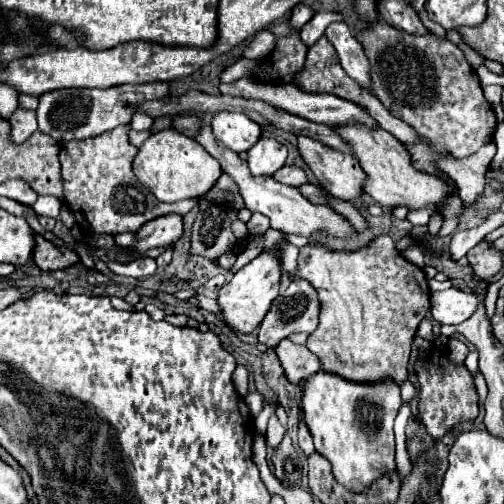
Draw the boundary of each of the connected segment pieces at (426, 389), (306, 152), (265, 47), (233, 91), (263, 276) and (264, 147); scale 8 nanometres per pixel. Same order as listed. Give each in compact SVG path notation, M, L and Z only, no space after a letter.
M434 348L430 352L430 368L424 368L422 362L418 360L414 370L418 372L418 382L420 382L420 418L434 440L442 438L456 424L474 420L478 416L478 394L472 376L466 370L466 366L462 364L456 366L448 358L448 350Z
M298 136L298 150L326 192L350 202L364 196L364 182L368 176L356 158L328 148L308 136Z
M269 31L258 33L244 48L243 56L248 59L266 58L275 47L274 35Z
M240 78L236 82L230 84L218 84L220 94L230 94L230 96L240 96L240 98L248 98L248 100L262 100L274 108L286 110L290 114L296 114L300 118L312 120L312 122L320 122L320 124L328 124L328 126L368 126L368 128L380 128L380 124L368 114L368 110L364 110L364 106L358 106L350 100L344 98L336 98L334 94L308 94L304 90L300 90L294 84L280 84L280 86L272 86L272 84L264 84L260 80L254 78Z
M276 244L272 250L260 252L250 264L246 264L242 270L238 270L232 280L222 286L218 294L218 304L222 308L222 316L228 326L232 326L238 332L252 332L270 310L272 300L278 296L280 290L280 278L282 278L282 260L280 260L280 246Z
M262 136L250 150L248 150L248 166L250 172L256 176L272 176L280 170L286 162L286 146L280 144L276 138Z

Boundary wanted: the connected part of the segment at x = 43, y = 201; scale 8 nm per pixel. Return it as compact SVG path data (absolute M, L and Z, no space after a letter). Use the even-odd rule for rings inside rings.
M38 196L38 200L34 202L34 212L40 216L52 216L56 218L60 212L60 200L54 196Z

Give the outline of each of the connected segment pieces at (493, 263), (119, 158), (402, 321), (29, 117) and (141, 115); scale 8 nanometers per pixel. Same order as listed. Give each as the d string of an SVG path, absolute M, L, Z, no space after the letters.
M484 242L476 244L466 254L466 258L474 270L474 278L478 280L486 280L502 268L502 254L498 250L492 250L490 244L484 244Z
M118 126L108 134L100 134L90 140L70 140L60 146L60 164L64 178L64 194L70 210L86 232L136 232L144 222L162 214L188 214L196 200L184 200L176 204L164 204L136 180L132 172L132 160L138 148L128 138L130 126Z
M390 236L376 238L366 250L352 254L330 252L324 246L304 246L298 256L298 276L302 278L324 278L324 296L342 296L340 300L324 300L320 326L308 336L308 350L320 358L322 370L340 374L348 380L374 382L376 378L394 378L402 384L408 378L410 366L410 348L416 334L416 328L424 316L430 312L430 288L422 268L410 264L394 246Z
M16 110L8 122L12 126L12 138L14 138L14 142L24 142L38 128L36 114L32 110Z
M138 112L138 114L134 114L130 126L132 126L134 130L148 130L152 124L154 124L154 118L152 118L150 114L146 114L146 112Z

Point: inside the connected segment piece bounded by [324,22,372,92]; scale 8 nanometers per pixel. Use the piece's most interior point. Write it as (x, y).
(356, 65)

